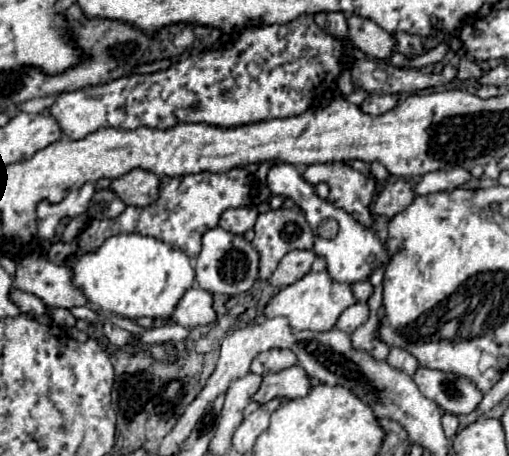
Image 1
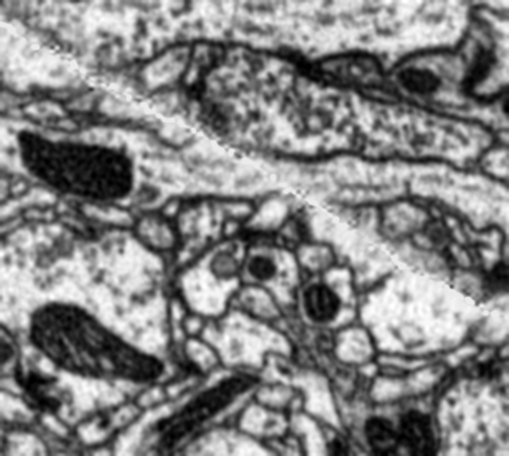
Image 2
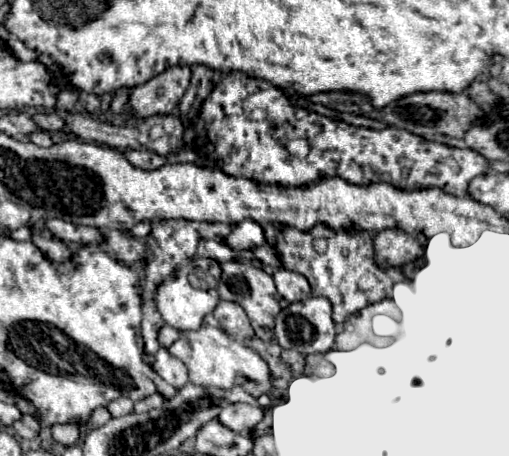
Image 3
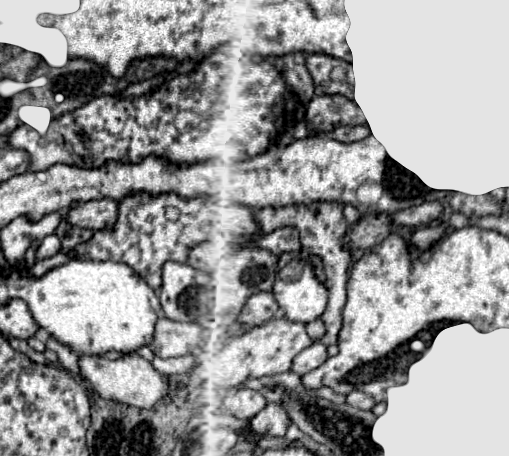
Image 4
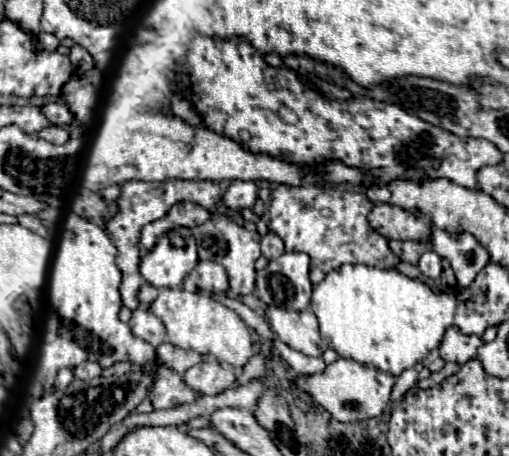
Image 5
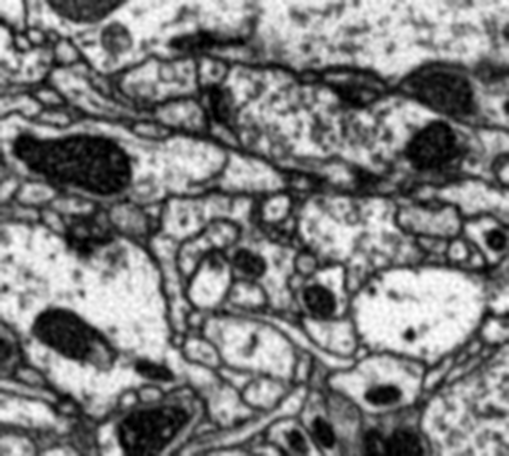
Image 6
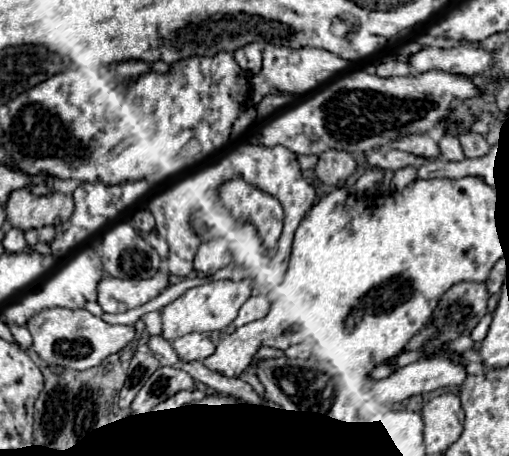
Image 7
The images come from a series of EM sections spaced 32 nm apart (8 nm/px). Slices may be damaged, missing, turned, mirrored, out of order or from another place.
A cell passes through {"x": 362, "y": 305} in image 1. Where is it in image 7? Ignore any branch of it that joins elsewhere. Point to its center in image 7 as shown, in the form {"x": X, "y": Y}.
{"x": 255, "y": 309}

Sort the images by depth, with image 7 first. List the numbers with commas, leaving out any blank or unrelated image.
7, 6, 5, 4, 3, 2, 1

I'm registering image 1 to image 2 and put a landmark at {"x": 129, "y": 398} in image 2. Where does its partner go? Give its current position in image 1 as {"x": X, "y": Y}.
{"x": 423, "y": 363}

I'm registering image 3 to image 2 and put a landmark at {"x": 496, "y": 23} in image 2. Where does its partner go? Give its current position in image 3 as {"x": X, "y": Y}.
{"x": 505, "y": 66}

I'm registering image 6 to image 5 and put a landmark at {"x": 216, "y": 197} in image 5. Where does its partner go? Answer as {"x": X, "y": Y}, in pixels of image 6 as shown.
{"x": 249, "y": 213}

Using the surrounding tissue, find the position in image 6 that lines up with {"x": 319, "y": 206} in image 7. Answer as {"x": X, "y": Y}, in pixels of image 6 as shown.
{"x": 139, "y": 252}

